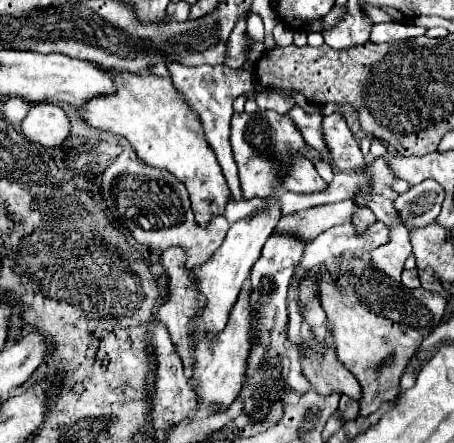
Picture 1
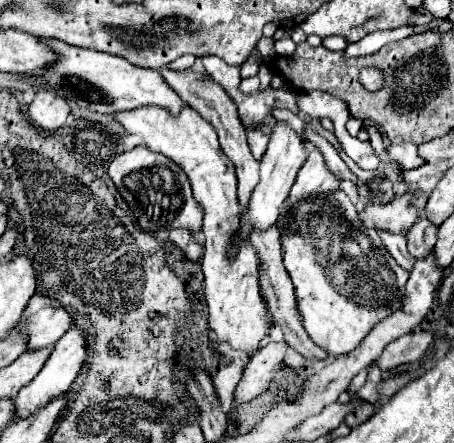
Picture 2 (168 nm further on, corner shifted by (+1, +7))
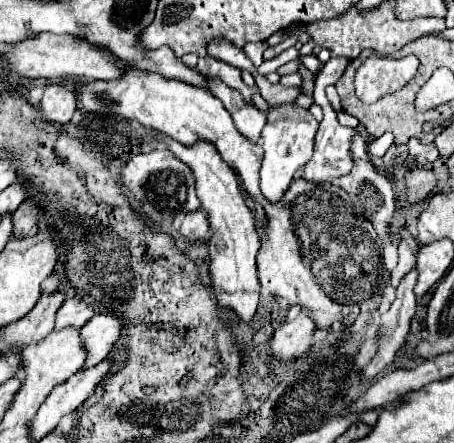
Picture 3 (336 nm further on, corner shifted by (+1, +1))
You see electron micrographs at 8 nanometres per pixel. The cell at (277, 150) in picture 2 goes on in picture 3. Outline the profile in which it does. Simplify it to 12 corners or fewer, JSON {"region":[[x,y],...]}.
{"region":[[294,104],[268,108],[260,188],[284,196],[312,158],[318,120]]}

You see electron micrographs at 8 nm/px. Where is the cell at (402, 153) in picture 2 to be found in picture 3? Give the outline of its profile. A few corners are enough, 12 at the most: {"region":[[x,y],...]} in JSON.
{"region":[[410,138],[410,158],[432,164],[438,158],[434,144]]}

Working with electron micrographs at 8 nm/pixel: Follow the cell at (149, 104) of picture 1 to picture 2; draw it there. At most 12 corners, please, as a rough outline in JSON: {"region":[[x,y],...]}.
{"region":[[194,108],[112,114],[184,168],[204,210],[202,270],[214,356],[268,332],[236,174]]}

